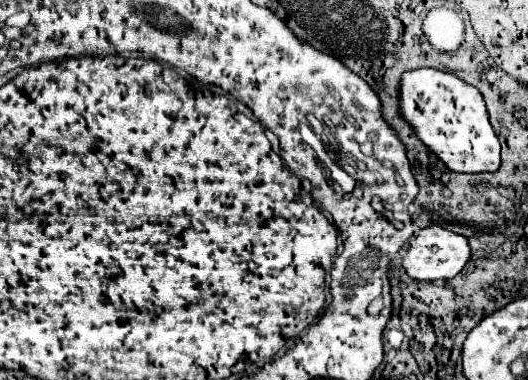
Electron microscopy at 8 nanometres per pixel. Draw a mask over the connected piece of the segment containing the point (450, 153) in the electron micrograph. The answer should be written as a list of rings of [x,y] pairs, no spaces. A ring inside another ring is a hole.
[[[421,67],[399,79],[399,113],[417,139],[455,173],[485,173],[499,169],[499,139],[489,123],[481,93],[453,73]]]

